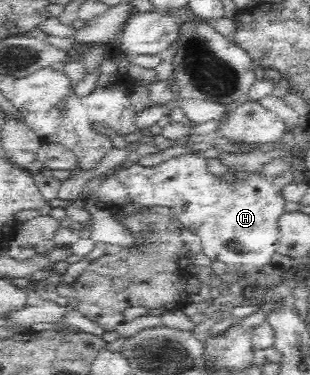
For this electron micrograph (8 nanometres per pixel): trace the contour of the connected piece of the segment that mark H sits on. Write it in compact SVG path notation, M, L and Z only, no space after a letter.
M196 154L174 157L151 168L133 165L124 168L117 174L120 183L126 188L130 201L137 207L166 206L175 215L175 220L181 222L183 227L192 231L202 241L201 253L213 262L222 262L228 265L245 268L259 267L271 262L277 256L281 229L280 218L285 214L282 194L278 193L274 182L269 178L260 178L260 172L248 173L242 184L235 181L233 184L221 182L214 178L206 169L205 159Z

